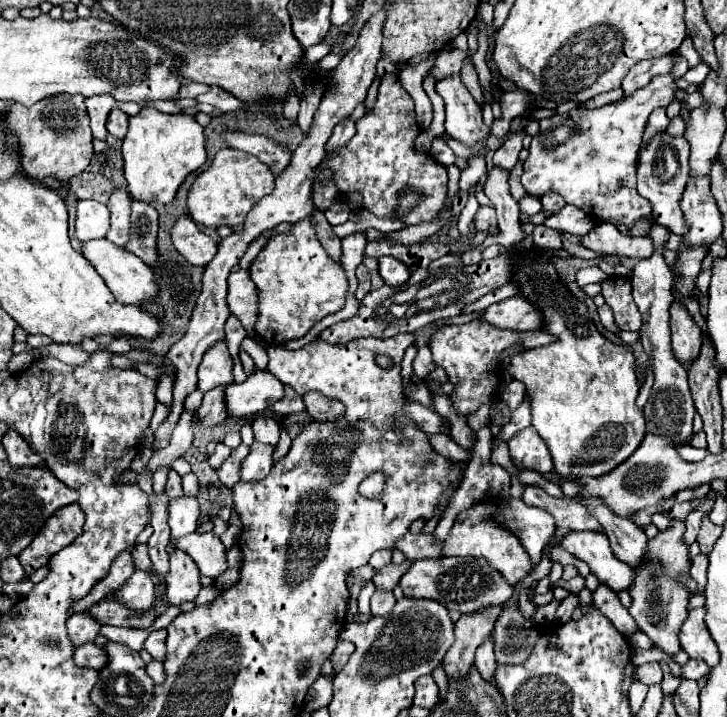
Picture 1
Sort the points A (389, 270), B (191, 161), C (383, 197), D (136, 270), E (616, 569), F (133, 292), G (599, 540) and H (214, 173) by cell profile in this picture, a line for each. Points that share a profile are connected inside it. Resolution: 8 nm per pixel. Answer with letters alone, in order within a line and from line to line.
A
B
C
D F
E G
H

